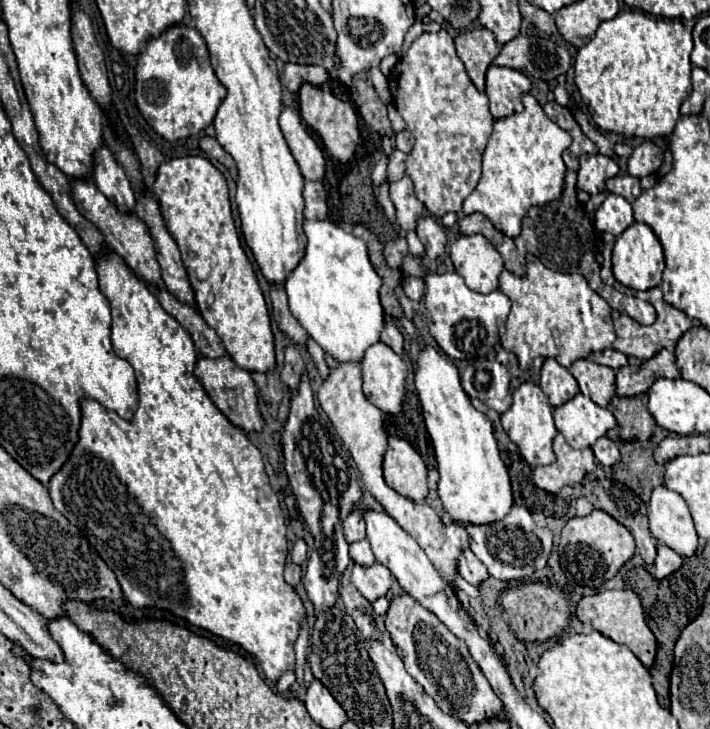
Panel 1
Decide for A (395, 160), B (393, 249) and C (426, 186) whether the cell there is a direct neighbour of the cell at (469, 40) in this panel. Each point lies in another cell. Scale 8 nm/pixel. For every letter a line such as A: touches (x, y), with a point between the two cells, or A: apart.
A: apart
B: apart
C: touches (465, 68)

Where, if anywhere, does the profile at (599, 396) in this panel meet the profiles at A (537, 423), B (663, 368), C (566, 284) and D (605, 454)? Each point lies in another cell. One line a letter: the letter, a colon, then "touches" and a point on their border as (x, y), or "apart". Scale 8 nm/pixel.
A: apart
B: touches (615, 381)
C: touches (576, 360)
D: apart

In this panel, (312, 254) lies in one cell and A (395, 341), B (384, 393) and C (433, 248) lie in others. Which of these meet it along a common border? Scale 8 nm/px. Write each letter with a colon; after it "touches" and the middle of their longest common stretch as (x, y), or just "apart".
A: touches (382, 328)
B: touches (367, 348)
C: apart

